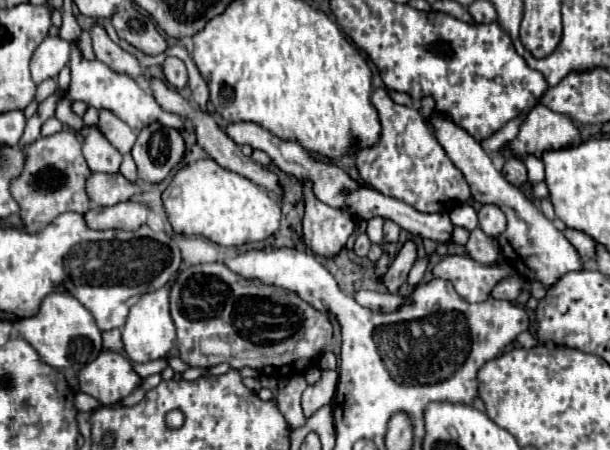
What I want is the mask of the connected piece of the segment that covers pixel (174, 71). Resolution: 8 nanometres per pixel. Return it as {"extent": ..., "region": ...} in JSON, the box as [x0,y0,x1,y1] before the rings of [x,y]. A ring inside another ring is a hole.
{"extent":[163,57,189,89],"region":[[[167,57],[165,63],[163,63],[163,73],[165,73],[165,79],[169,85],[173,85],[175,89],[183,89],[189,81],[187,77],[187,69],[185,69],[185,63],[177,57]]]}

